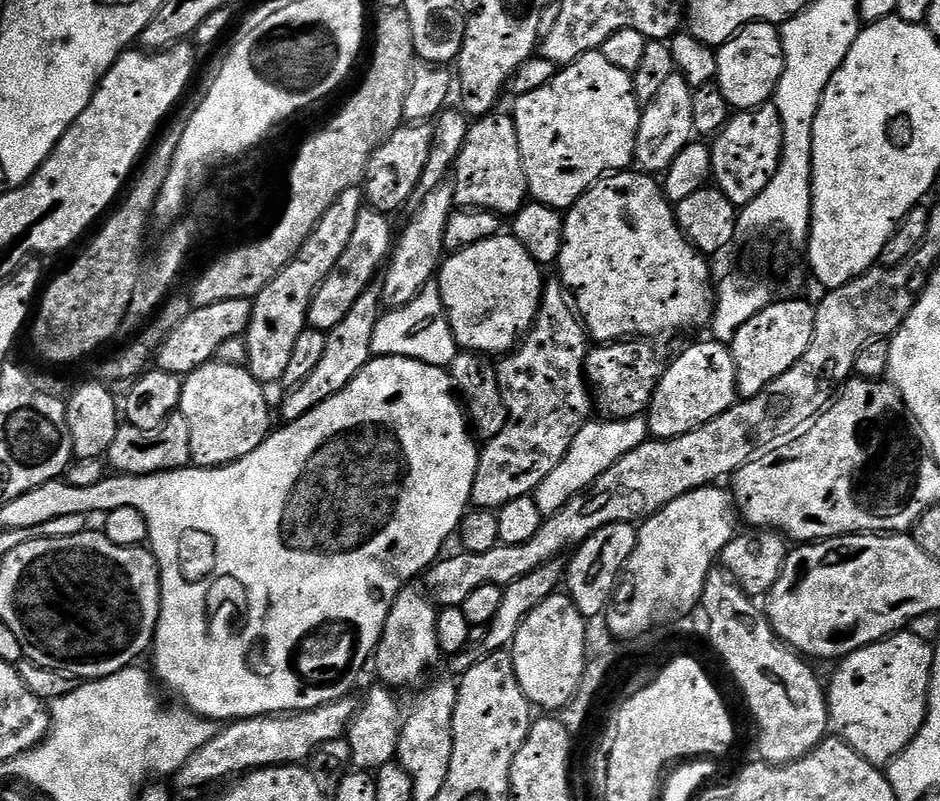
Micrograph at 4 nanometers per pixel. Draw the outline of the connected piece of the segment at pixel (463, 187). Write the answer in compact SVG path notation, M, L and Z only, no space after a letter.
M500 110L479 117L469 127L466 142L456 159L455 203L460 208L481 208L501 218L511 218L524 207L529 196L515 119L511 115L503 116Z

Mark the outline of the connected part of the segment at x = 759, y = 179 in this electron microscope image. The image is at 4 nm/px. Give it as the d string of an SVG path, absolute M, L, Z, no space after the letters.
M772 102L729 115L727 126L716 133L710 144L712 180L732 204L743 206L754 202L770 186L770 178L774 178L782 158L783 133L782 118Z

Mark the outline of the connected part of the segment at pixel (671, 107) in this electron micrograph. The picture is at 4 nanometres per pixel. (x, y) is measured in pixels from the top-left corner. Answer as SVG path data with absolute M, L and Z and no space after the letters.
M671 76L662 85L658 98L650 102L640 113L640 129L636 139L635 163L645 173L663 174L667 172L670 162L682 154L684 147L694 140L694 89L687 84L684 77Z

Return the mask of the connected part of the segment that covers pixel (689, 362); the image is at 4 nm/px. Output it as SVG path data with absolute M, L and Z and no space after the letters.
M707 338L701 344L692 344L672 365L663 369L660 384L648 404L646 419L648 431L655 439L673 440L682 434L690 434L698 426L718 418L726 410L730 410L738 399L738 385L736 383L736 363L732 357L729 345Z

